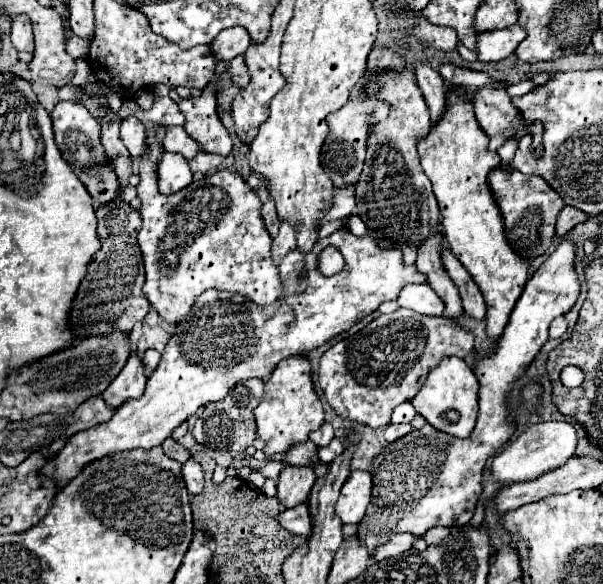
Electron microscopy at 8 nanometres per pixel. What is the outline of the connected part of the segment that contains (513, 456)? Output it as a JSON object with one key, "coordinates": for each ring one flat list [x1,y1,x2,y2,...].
{"coordinates":[[538,422,538,424,532,424,514,442,510,442,504,448,504,452,494,456,490,474,496,482,502,482,502,484,534,480,540,474,554,470,554,468,562,466,566,460,570,460,576,452,576,444,578,444,578,434,576,434,576,428,570,422]]}

